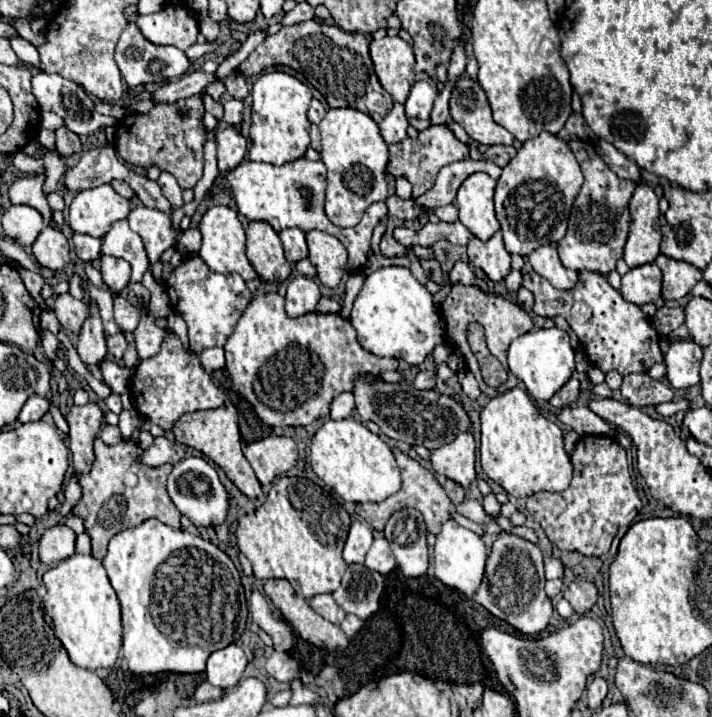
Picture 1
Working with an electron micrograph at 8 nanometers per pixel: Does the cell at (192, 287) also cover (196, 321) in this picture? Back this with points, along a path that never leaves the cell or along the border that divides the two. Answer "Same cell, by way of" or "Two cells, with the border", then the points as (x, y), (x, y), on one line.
Same cell, by way of (198, 305)

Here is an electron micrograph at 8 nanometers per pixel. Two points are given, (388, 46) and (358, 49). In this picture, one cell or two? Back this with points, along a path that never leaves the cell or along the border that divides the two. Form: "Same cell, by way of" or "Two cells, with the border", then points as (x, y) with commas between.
Two cells, with the border (371, 40), (369, 51), (375, 73), (383, 89), (396, 102)

